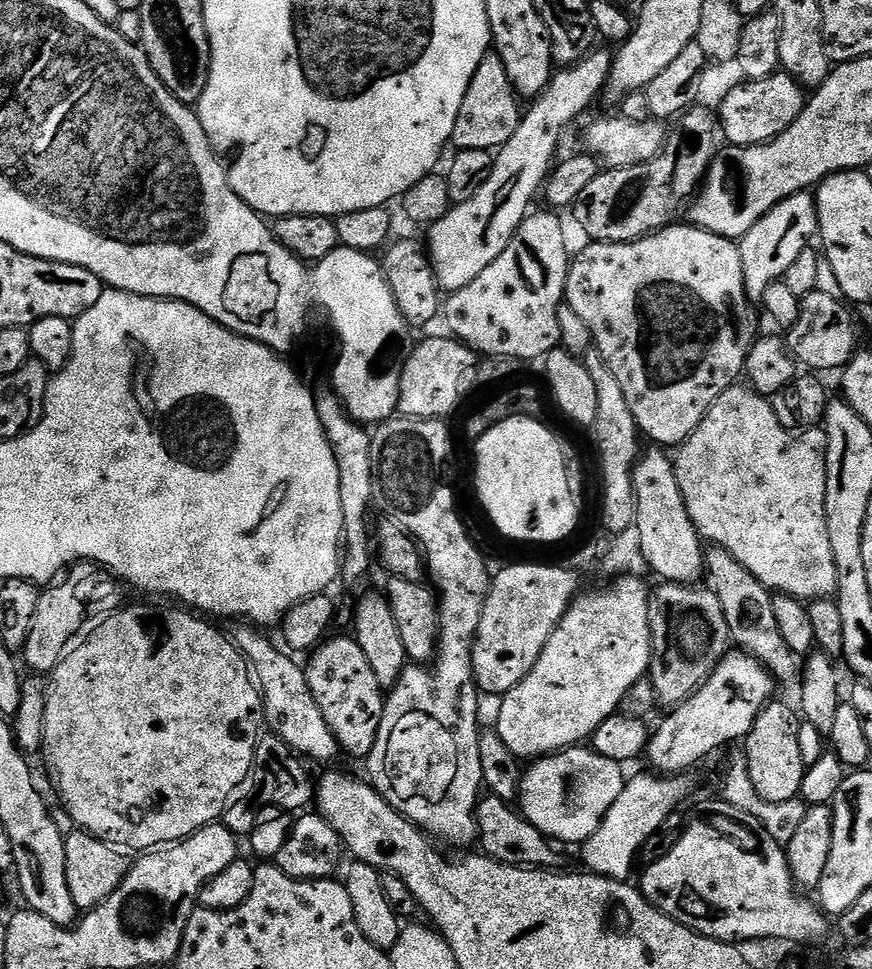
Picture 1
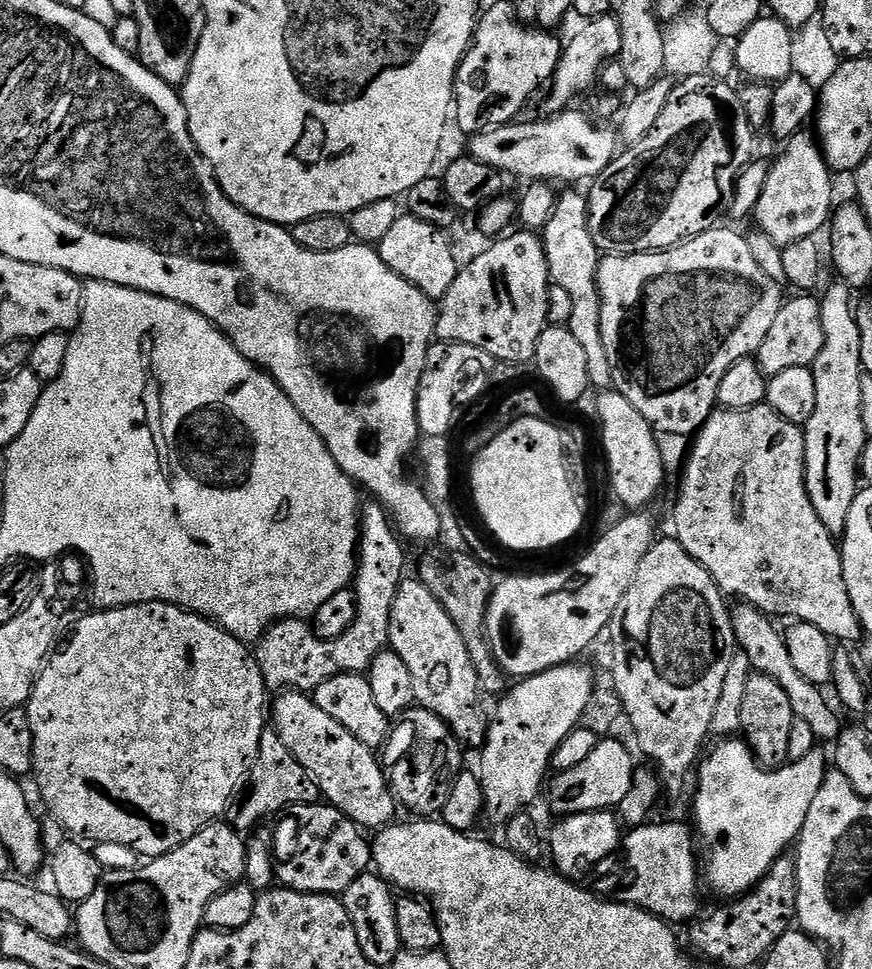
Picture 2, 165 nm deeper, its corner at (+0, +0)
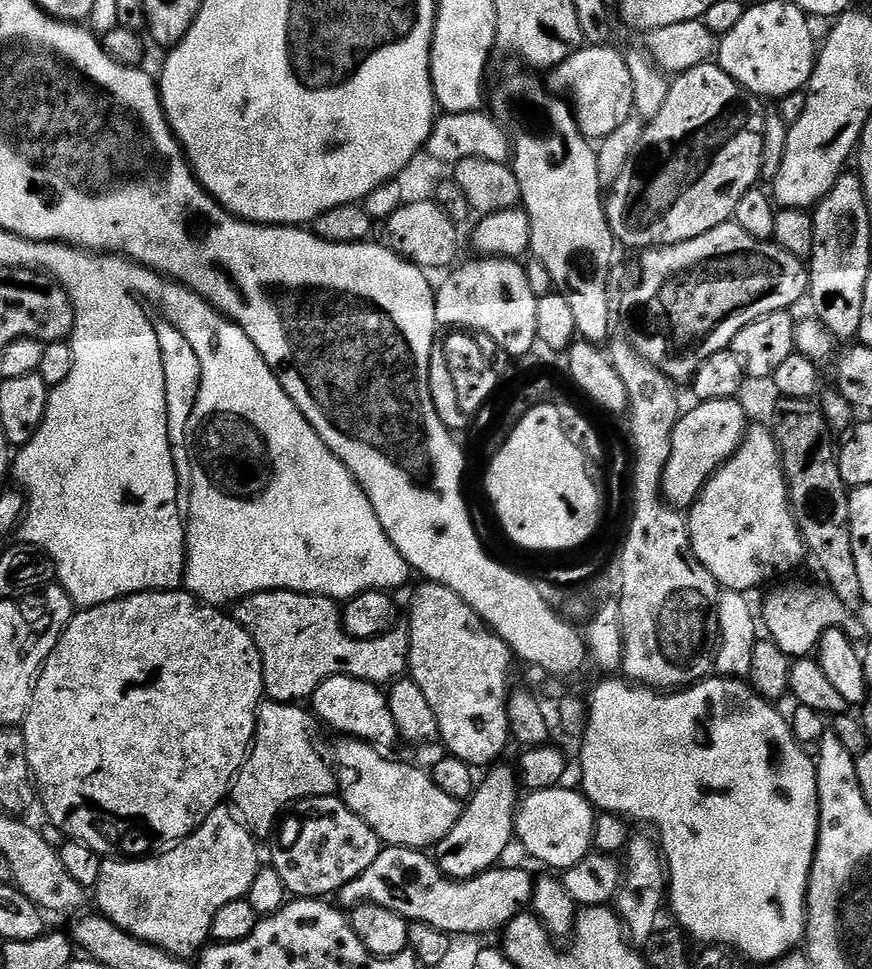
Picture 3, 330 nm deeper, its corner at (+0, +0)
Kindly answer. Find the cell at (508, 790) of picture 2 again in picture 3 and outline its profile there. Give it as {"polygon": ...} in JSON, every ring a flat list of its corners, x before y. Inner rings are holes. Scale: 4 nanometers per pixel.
{"polygon":[[493,767,481,784,479,781,470,799,463,805,460,821,434,849,434,859,440,867,440,873,450,880,473,880,475,876,481,876,497,867,503,861,500,859,503,858,508,843,513,843,518,807,518,776,513,769,511,772,508,768,500,767]]}

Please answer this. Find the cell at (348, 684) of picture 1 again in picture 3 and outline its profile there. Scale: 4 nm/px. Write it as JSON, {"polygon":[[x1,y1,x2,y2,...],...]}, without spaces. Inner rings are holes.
{"polygon":[[335,676,316,687,316,693,310,697,311,711,316,711,315,719,333,728,344,738,359,740,369,744,377,752,384,754,398,744,396,727,390,714,387,695,377,685,367,684,365,680,355,680,349,676]]}

